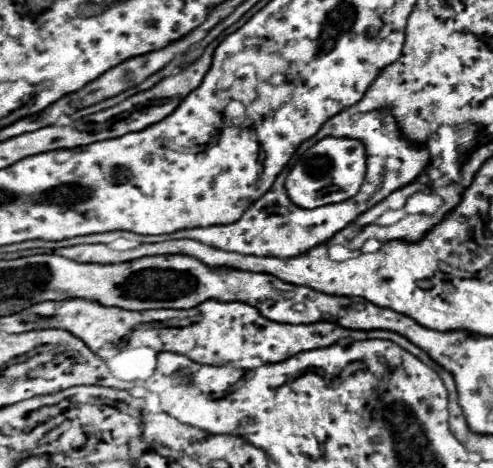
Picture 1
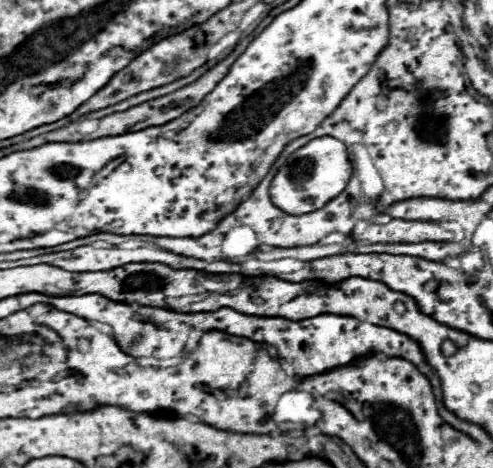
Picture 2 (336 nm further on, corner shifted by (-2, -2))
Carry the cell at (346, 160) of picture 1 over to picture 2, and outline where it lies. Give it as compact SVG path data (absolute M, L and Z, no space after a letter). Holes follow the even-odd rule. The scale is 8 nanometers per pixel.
M330 136L316 138L296 150L288 162L278 170L270 186L272 202L286 214L306 214L322 208L326 202L336 198L352 176L352 164L346 146Z

